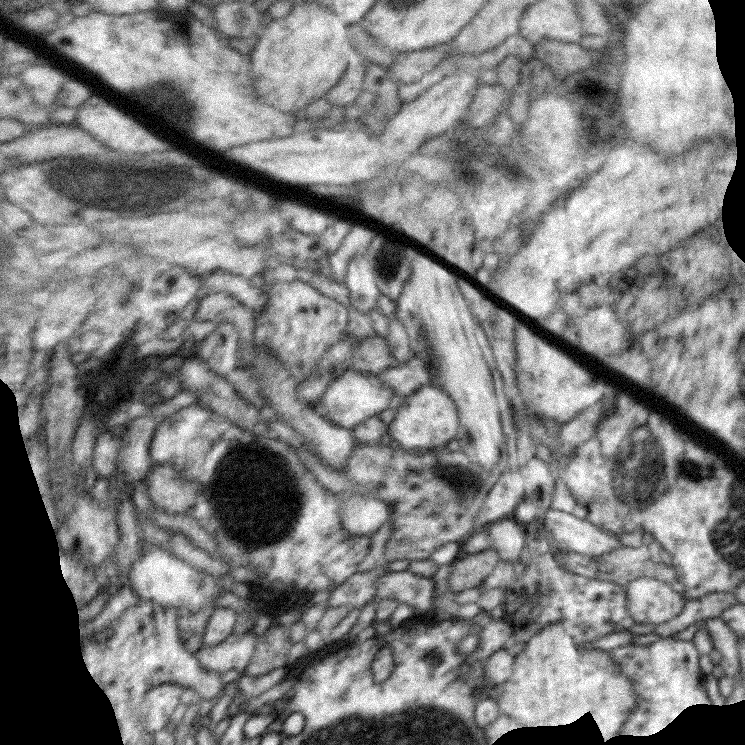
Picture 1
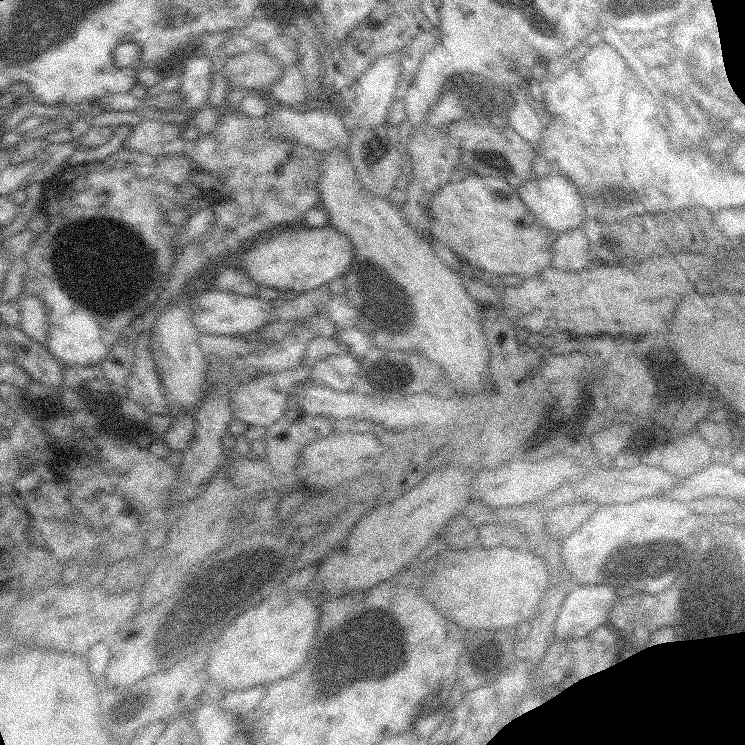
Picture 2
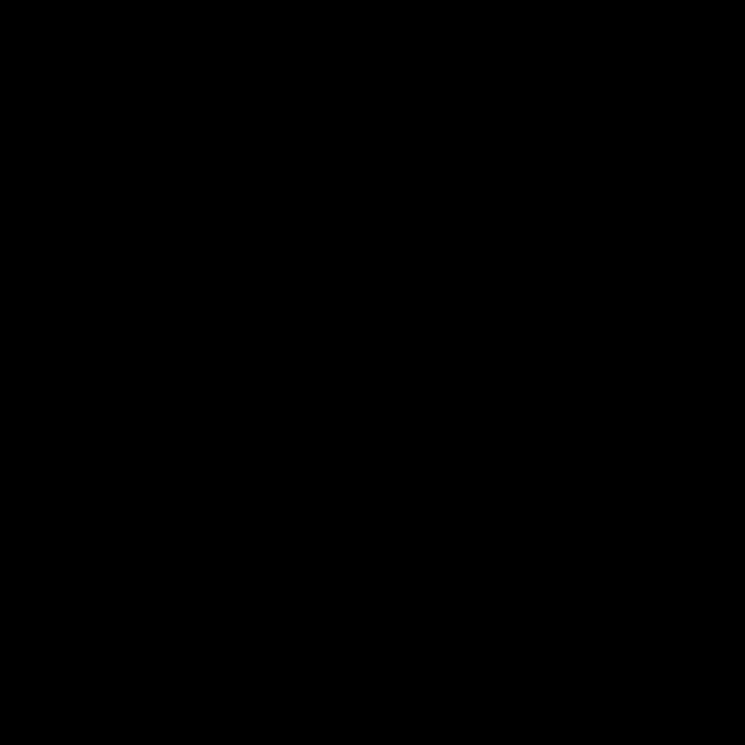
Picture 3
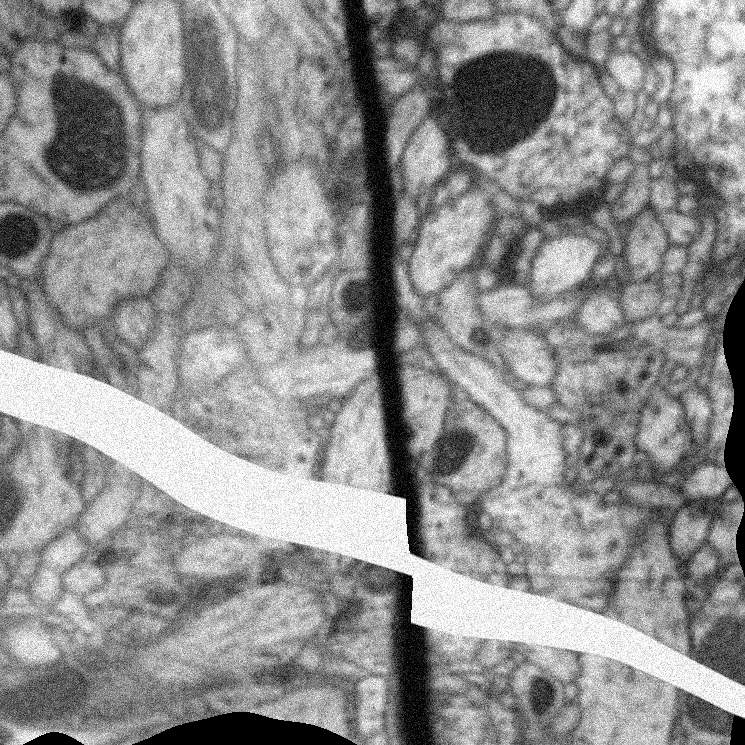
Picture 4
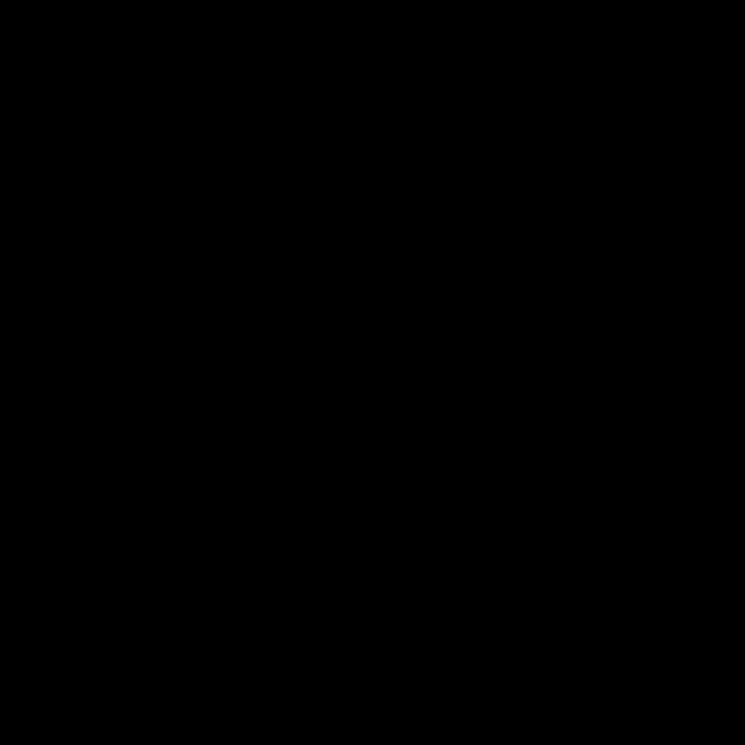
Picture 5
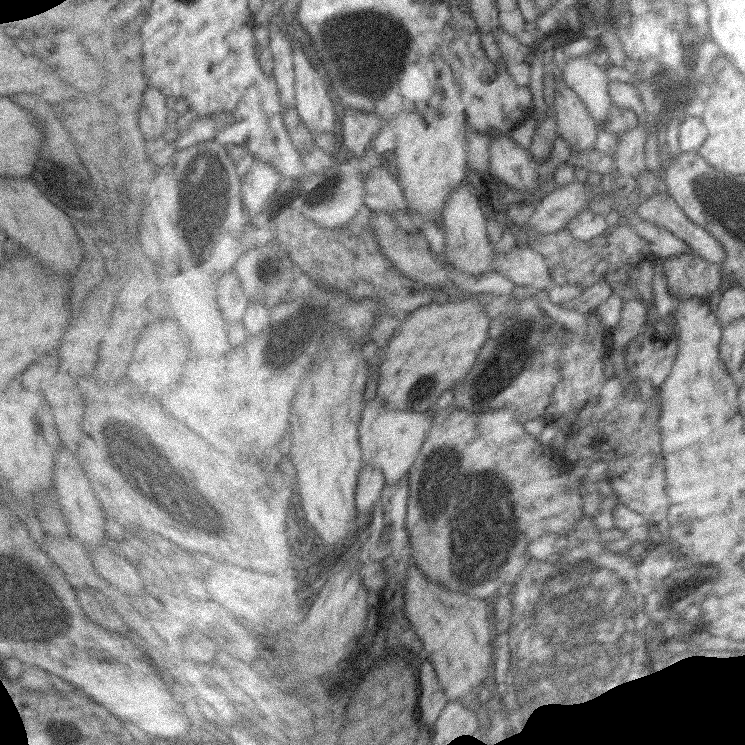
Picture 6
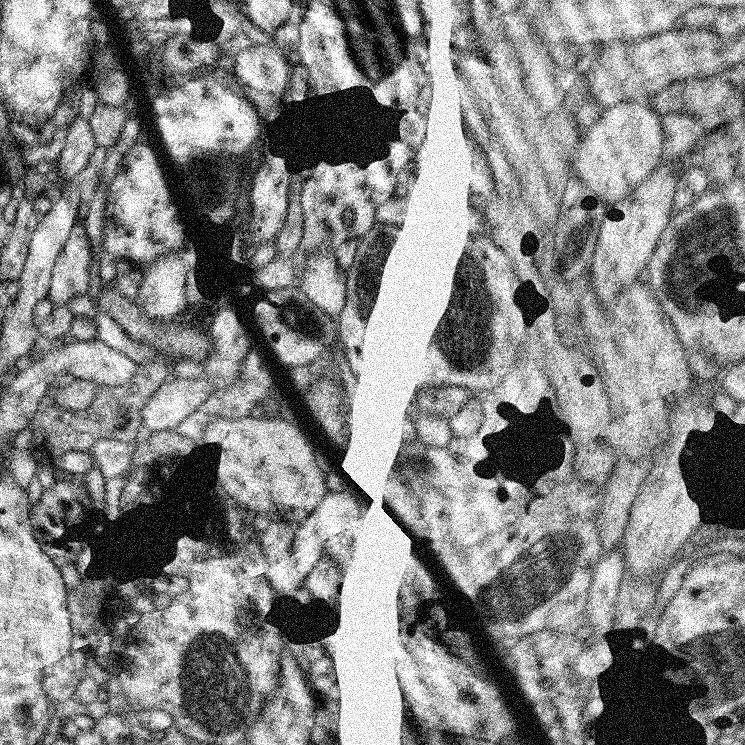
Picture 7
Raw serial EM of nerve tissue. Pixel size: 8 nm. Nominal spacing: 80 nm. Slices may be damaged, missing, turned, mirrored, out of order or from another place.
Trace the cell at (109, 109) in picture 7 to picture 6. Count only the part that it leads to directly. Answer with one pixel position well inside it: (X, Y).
(484, 7)

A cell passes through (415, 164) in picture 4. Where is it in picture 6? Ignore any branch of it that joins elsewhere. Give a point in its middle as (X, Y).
(313, 99)

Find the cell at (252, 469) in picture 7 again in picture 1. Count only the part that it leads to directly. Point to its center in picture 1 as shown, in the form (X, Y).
(565, 366)

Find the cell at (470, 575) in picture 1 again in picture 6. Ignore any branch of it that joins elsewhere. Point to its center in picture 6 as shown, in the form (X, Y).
(577, 124)

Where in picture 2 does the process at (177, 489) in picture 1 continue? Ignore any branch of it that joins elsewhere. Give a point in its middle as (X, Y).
(33, 322)

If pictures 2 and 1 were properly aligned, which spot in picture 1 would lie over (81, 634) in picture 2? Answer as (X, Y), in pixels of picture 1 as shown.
(19, 246)

